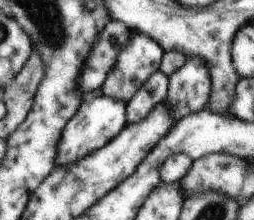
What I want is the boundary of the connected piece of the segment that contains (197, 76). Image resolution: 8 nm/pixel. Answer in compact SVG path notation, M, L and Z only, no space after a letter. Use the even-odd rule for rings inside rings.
M200 56L187 58L186 64L168 79L165 101L170 109L170 116L180 120L206 108L211 86L206 62Z

